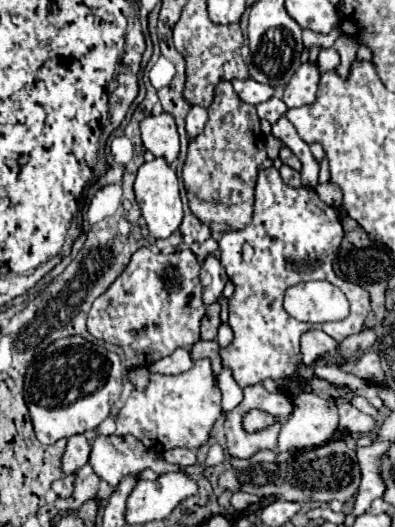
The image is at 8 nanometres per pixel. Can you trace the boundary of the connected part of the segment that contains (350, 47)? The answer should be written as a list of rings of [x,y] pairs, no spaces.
[[[342,34],[336,44],[334,44],[334,50],[340,54],[342,62],[340,66],[336,68],[336,72],[340,72],[340,76],[348,76],[348,68],[352,66],[352,60],[356,58],[356,50],[358,50],[358,42],[352,38],[352,36],[346,36]]]

